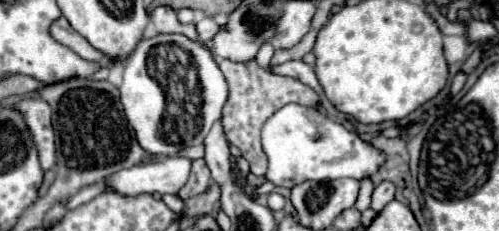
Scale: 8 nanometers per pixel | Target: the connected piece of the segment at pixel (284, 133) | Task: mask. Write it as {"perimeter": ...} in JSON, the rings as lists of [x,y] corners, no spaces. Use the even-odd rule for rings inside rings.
{"perimeter":[[[285,104],[263,126],[263,152],[267,154],[269,168],[265,178],[275,186],[293,188],[305,180],[325,182],[337,178],[371,178],[387,160],[385,152],[371,142],[359,138],[357,132],[347,130],[337,122],[317,122],[317,110],[301,104]]]}

